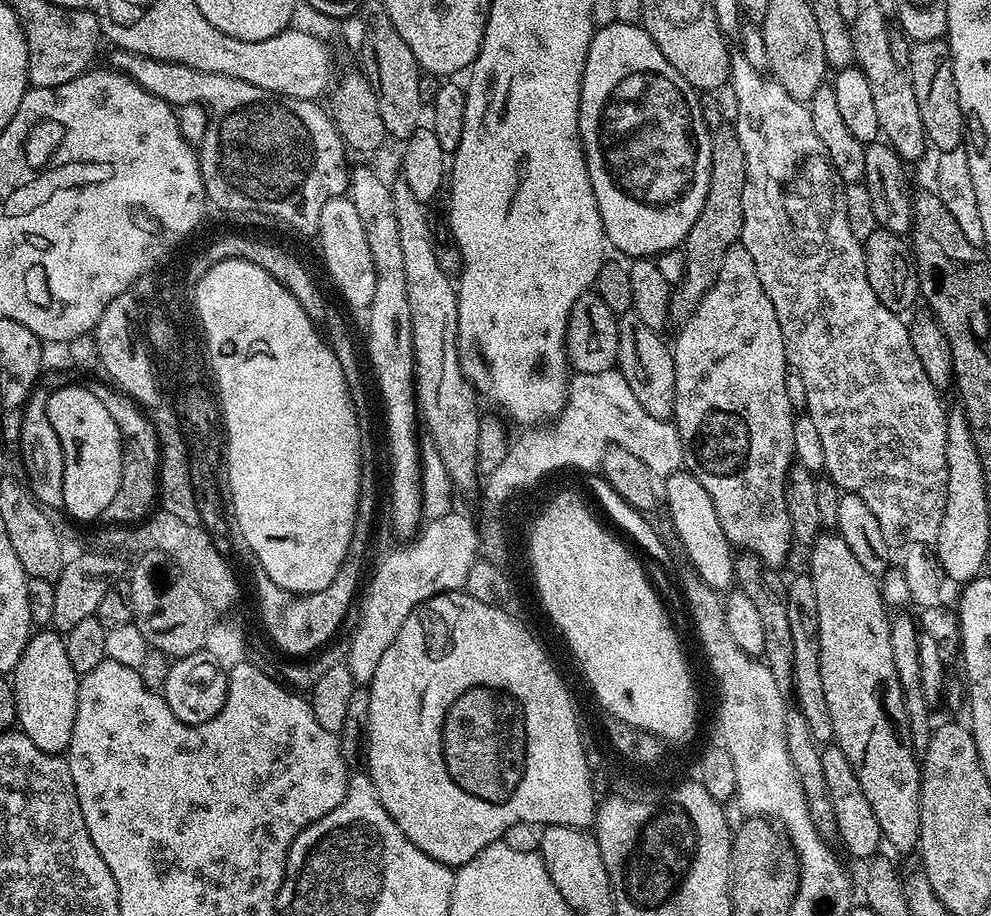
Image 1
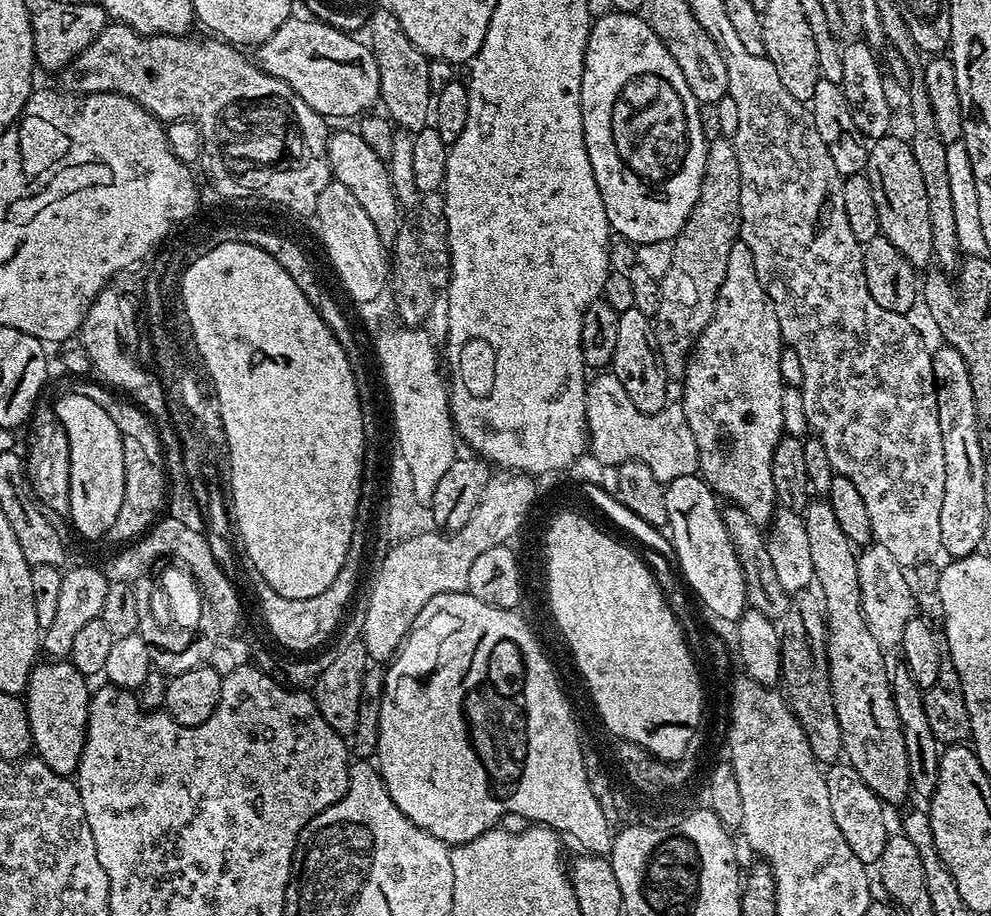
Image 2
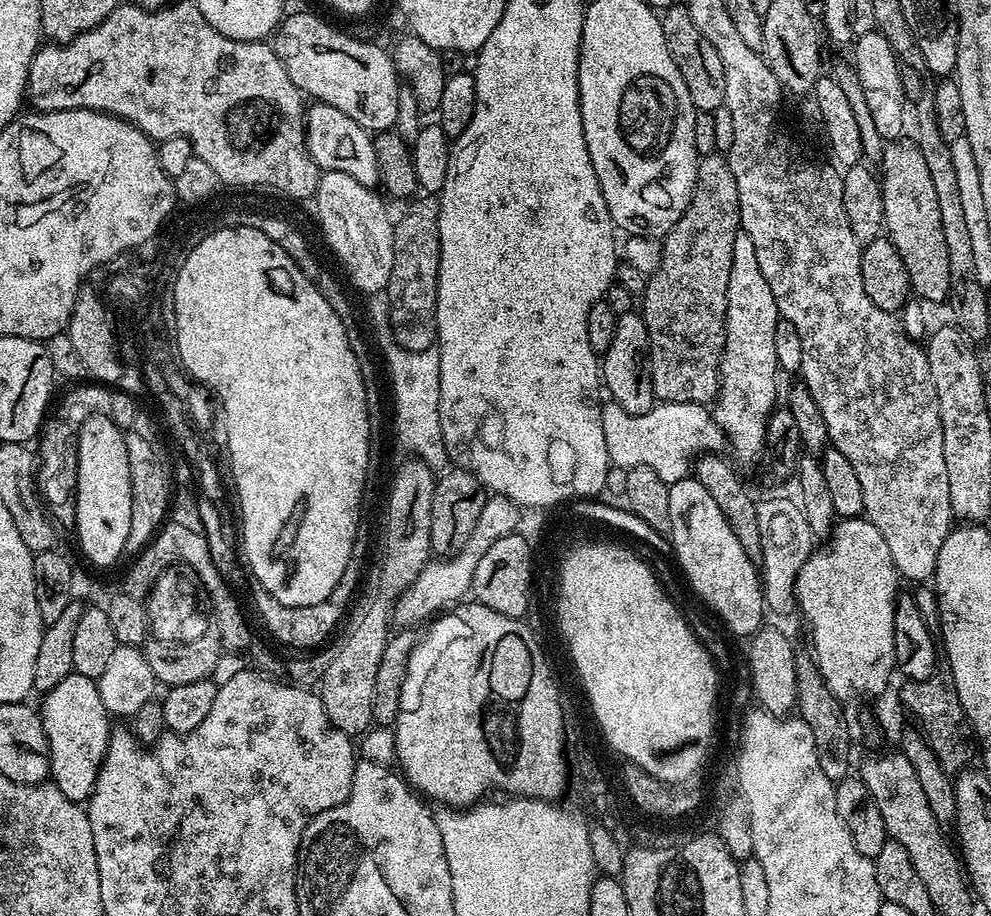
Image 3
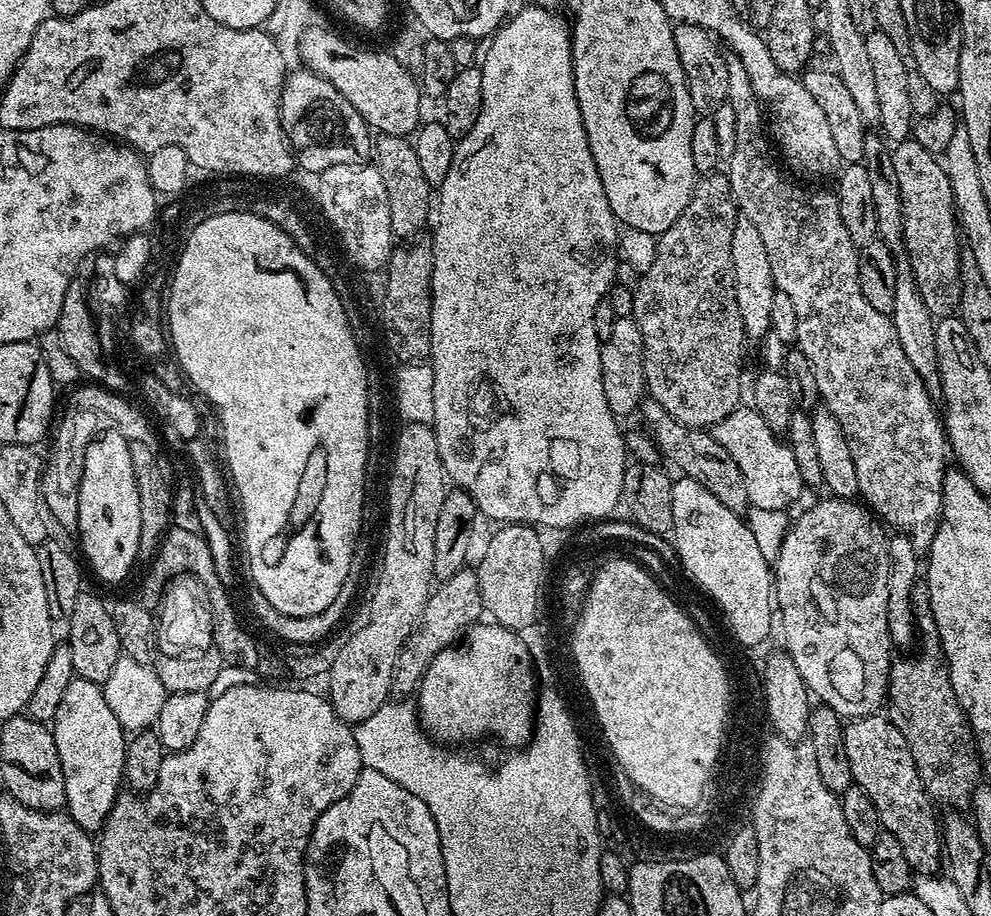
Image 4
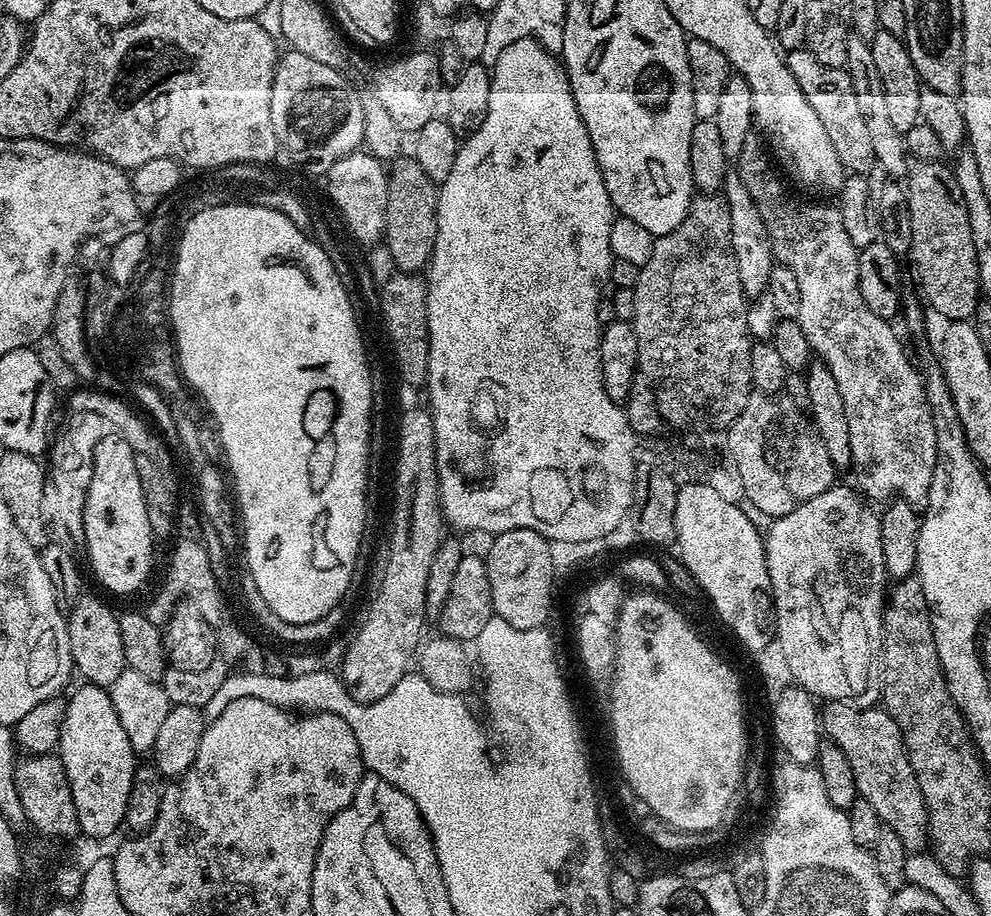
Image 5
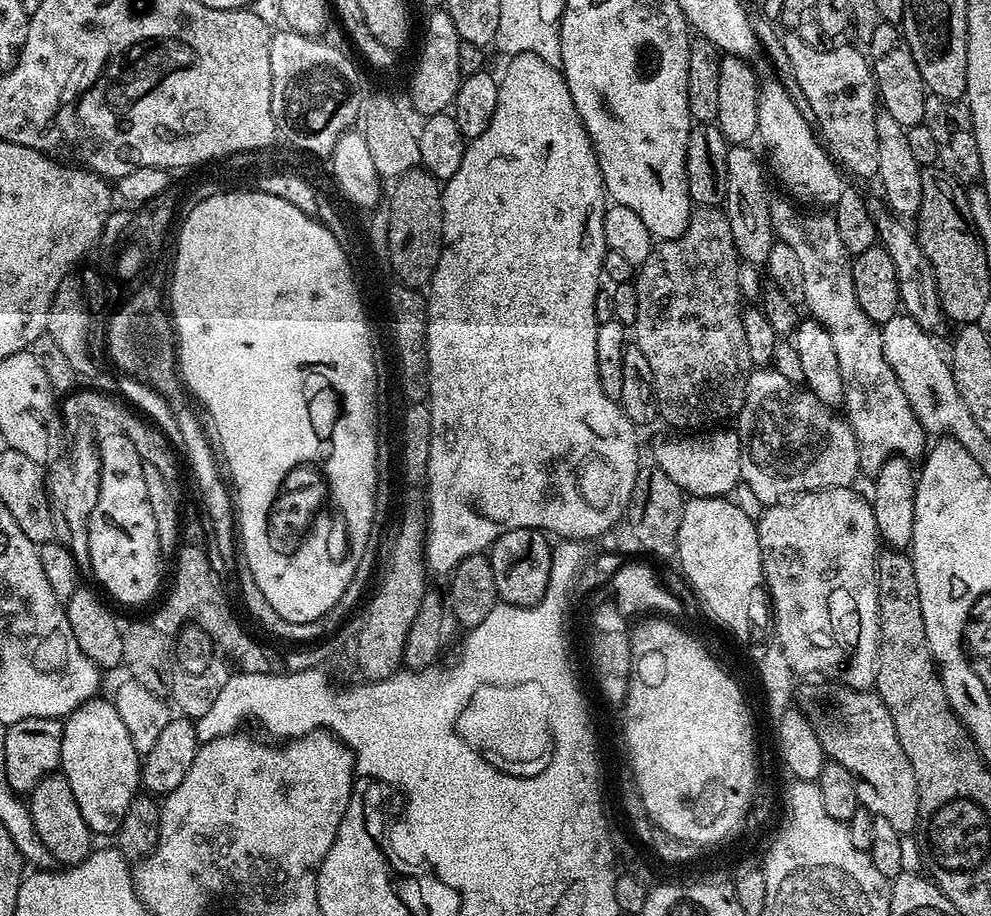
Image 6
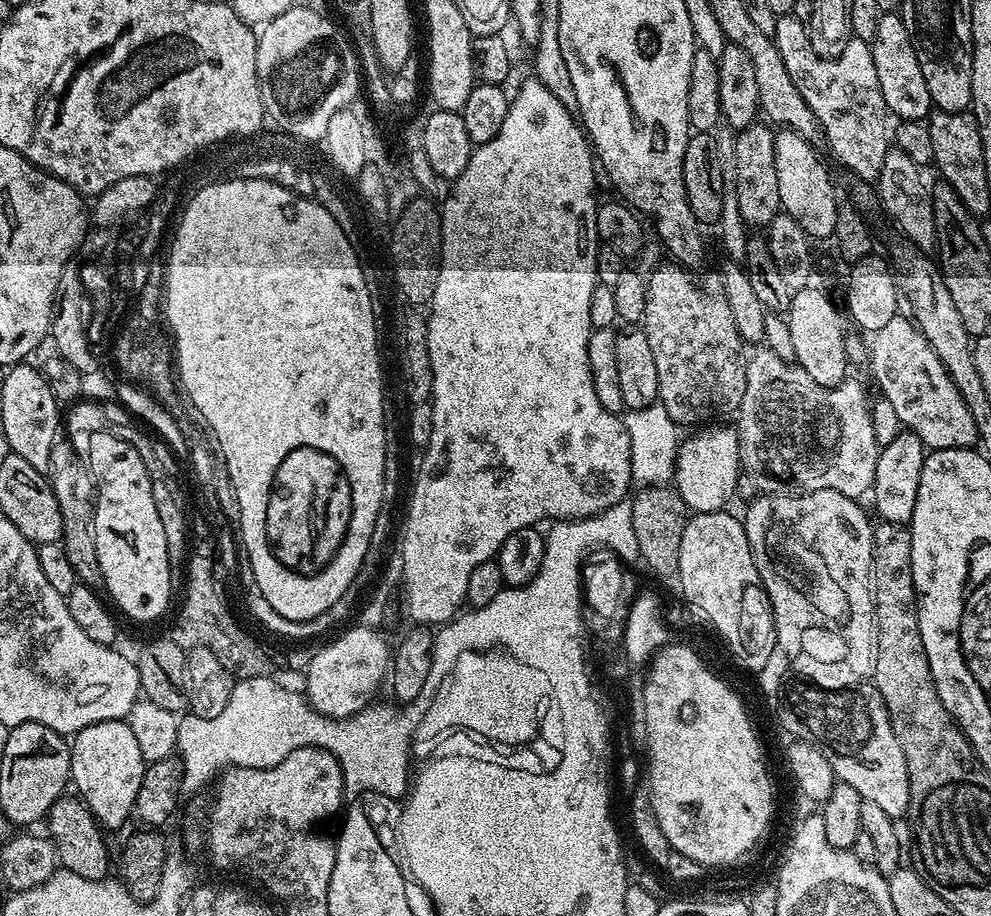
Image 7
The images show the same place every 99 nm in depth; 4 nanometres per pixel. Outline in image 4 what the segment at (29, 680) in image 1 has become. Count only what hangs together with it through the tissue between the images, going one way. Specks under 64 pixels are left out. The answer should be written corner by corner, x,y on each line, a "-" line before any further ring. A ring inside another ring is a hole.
74,678
58,702
58,714
50,722
52,737
58,746
62,774
66,782
67,815
89,834
103,828
116,797
122,791
126,733
106,703
104,689
89,680

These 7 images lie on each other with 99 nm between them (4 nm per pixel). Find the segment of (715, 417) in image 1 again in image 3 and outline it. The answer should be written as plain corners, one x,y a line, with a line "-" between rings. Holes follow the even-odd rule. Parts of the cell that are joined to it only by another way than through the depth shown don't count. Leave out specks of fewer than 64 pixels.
741,230
734,238
734,259
730,262
730,286
726,290
724,349
720,359
720,393
714,401
714,415
718,426
724,431
730,448
732,444
731,455
741,465
748,464
759,456
761,459
765,451
766,422
778,404
776,398
778,365
774,354
774,329
778,327
781,318
778,306
774,302
774,294
770,290
770,282
766,282
766,277
758,266
758,254
754,250
754,242

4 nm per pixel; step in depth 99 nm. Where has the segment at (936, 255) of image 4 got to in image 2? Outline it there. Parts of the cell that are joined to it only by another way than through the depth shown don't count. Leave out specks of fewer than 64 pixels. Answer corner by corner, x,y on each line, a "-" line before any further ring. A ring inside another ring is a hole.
889,134
871,141
868,149
868,167
866,175
870,190
874,190
874,202
878,206
878,226
880,235
890,240
891,245
904,254
916,270
927,269
933,263
934,234
930,234
930,209
926,203
926,186
922,182
922,173
914,158
914,150
902,135

